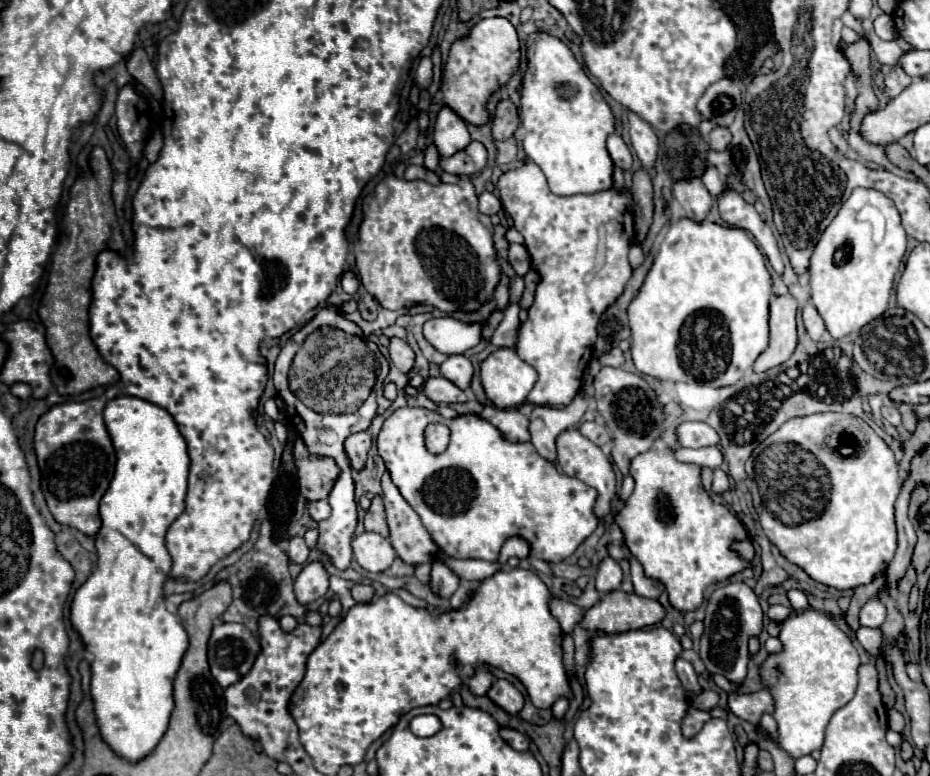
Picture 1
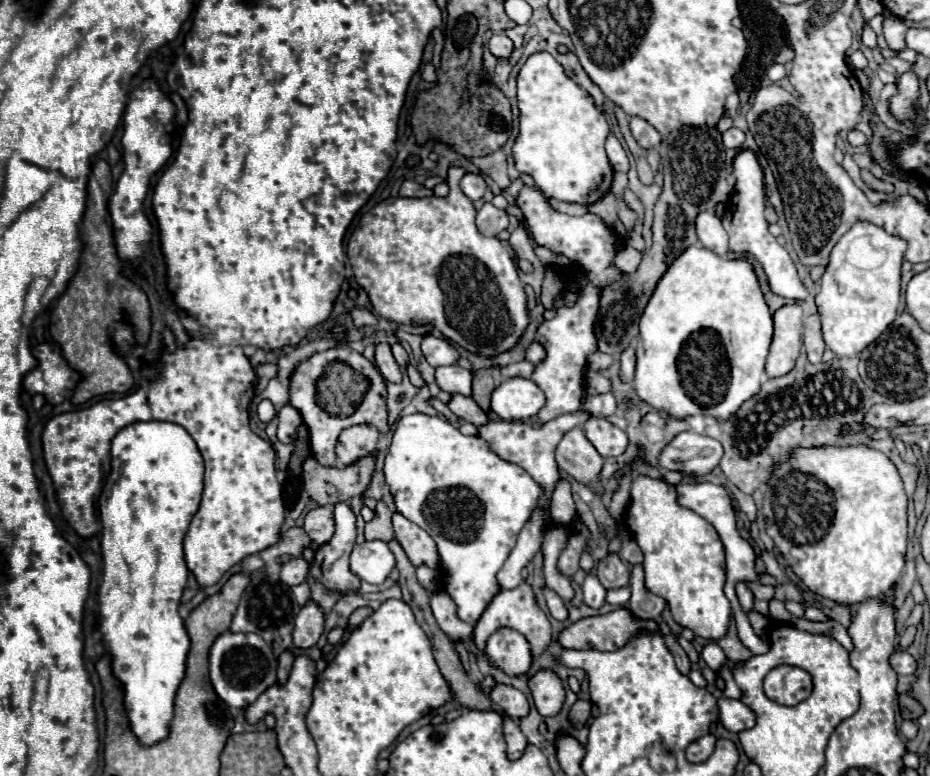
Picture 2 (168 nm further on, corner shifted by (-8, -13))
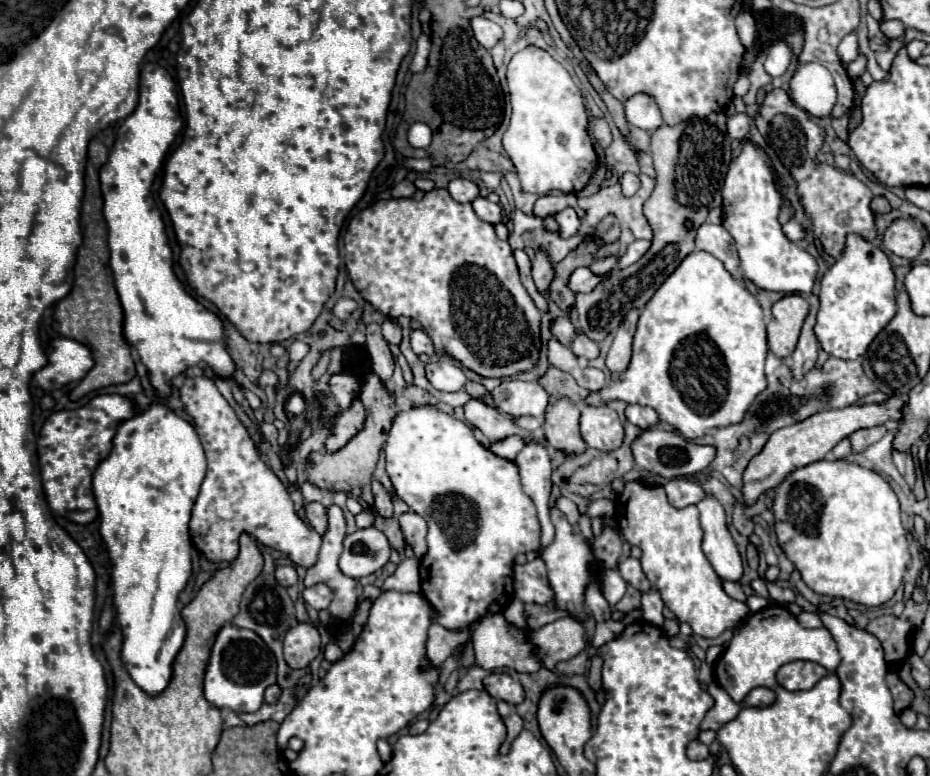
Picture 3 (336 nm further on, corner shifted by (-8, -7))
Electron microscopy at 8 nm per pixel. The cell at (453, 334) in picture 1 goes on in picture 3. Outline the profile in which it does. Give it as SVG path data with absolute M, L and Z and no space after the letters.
M416 329L410 333L410 347L416 355L420 353L426 353L426 355L434 355L434 345L430 341L430 337L422 331L422 329Z

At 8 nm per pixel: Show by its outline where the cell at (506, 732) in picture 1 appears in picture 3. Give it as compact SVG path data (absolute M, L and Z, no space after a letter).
M500 701L498 703L498 713L500 713L500 717L502 717L502 721L504 721L504 725L506 725L506 729L508 729L508 735L506 735L506 739L504 739L504 743L500 745L500 753L508 753L508 749L510 749L510 743L518 737L518 733L522 731L522 719L520 719L520 715L516 715L514 711L512 711L514 707L512 705L508 705L506 701Z

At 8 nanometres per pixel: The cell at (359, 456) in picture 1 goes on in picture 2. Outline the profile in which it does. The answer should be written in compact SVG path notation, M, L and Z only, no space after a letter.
M356 425L346 431L342 431L338 445L336 445L336 455L342 465L352 465L376 451L376 441L378 441L378 431L372 425Z

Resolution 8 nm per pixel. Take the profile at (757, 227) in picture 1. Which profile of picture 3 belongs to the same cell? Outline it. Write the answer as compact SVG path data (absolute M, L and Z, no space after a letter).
M746 143L740 155L728 167L722 193L722 225L736 241L740 269L744 277L760 289L810 295L816 281L818 263L806 249L798 247L784 235L782 225L778 223L780 207L782 195L774 183L768 165L764 163L756 147L752 143Z

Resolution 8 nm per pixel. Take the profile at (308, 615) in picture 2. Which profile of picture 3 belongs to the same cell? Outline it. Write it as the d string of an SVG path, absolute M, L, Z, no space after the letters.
M300 623L286 633L284 659L292 669L308 667L320 653L320 635L316 627Z

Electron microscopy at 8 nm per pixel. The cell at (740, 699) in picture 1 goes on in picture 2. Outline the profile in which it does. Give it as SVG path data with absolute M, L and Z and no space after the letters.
M720 697L718 699L720 709L720 723L734 733L740 733L744 729L752 729L756 725L756 715L752 715L750 707L744 707L742 701Z

